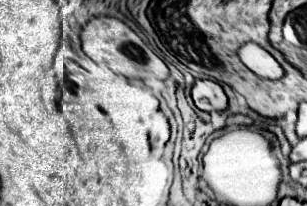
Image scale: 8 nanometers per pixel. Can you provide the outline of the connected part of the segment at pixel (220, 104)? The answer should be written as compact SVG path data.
M195 79L191 87L191 97L195 105L203 111L225 111L227 109L227 95L223 93L217 81Z

